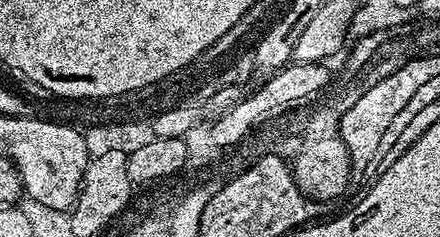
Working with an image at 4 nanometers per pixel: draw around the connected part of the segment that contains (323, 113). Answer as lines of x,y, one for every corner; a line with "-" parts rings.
404,25
375,31
354,42
339,75
332,78
325,92
318,94
308,103
298,104
268,118
260,128
251,133
250,158
256,160
260,156
282,155
289,160
295,183
303,195
317,203
337,198
346,189
353,166
346,145
338,139
340,119
348,112
357,97
379,84
383,77
396,71
381,59
383,47
387,47
387,43
391,41
411,39
417,33
421,33
421,25

